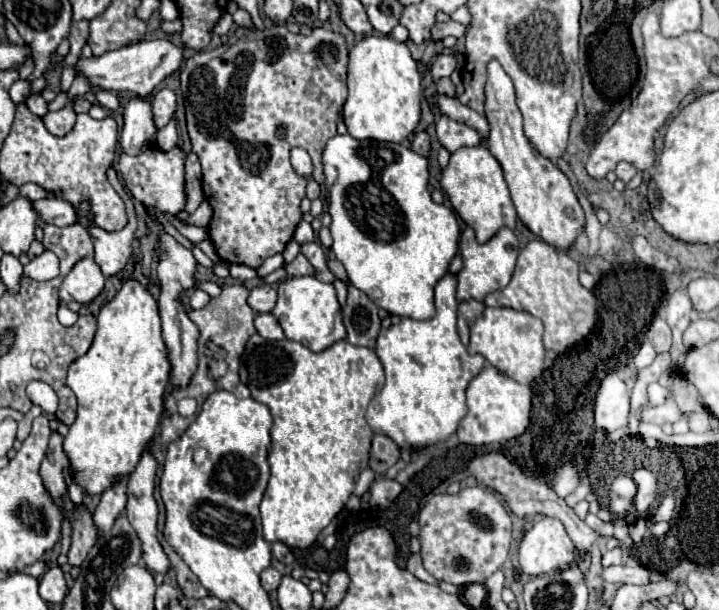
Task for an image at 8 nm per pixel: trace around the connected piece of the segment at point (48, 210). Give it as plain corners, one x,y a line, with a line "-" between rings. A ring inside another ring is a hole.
48,197
42,201
36,201
36,211
46,223
54,223
58,227
66,227
66,225
72,225
78,221
76,209
68,201
58,199
58,197

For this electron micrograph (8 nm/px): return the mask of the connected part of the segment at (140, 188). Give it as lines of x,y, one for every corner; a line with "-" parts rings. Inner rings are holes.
148,147
144,153
132,157
132,155
120,155
120,173
128,185
128,189
132,191
132,195
142,201
144,205
154,205
160,211
168,211
172,215
176,215
176,211
184,209
186,203
186,191
184,191
184,153
174,147
172,151
160,151
158,147

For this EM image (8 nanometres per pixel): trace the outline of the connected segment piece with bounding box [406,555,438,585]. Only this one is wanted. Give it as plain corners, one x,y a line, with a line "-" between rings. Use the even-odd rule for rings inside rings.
410,555
406,569
408,569
412,575
416,575
418,579
422,579
422,581
426,581
426,583
432,583
432,585
438,585
438,579
434,579
434,577
424,569
420,555

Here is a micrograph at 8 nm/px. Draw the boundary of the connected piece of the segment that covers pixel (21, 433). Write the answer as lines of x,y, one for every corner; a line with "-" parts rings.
32,405
32,409
24,415
24,419
18,423
18,439
20,441
24,441
26,437
28,437
28,433
30,433
30,427
32,427
32,421
38,417
42,413
42,409
38,407
38,405

